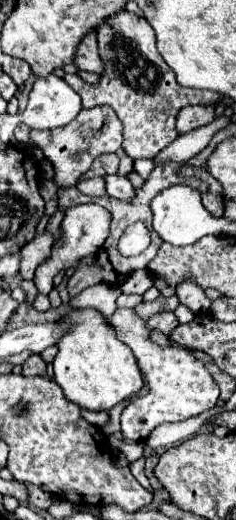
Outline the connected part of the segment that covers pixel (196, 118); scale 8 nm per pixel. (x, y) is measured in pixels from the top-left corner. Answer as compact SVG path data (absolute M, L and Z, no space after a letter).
M186 106L176 116L176 130L180 134L190 132L198 126L210 124L214 120L214 116L216 116L216 112L212 106Z

